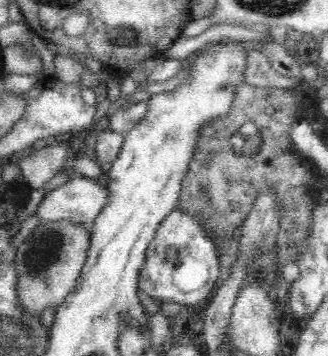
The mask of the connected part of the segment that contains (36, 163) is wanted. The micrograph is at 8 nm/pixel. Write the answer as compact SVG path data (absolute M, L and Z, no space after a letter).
M69 134L58 137L58 144L43 147L32 152L21 161L16 161L25 184L30 189L39 189L56 176L65 164L66 152L72 150Z

